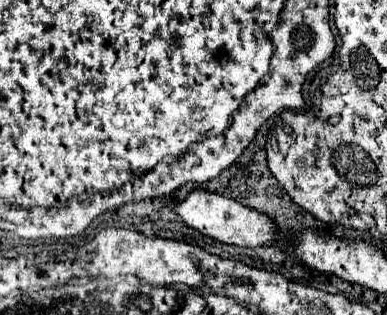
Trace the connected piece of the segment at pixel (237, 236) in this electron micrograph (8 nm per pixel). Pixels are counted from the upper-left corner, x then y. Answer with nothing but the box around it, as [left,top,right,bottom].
[176,189,278,247]

